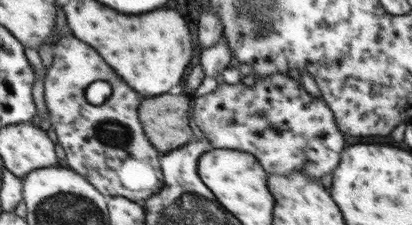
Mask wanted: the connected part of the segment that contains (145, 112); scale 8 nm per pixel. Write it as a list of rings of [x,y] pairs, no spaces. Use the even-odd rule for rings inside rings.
[[[163,94],[142,100],[138,117],[150,143],[161,156],[194,140],[189,127],[190,98],[180,95]]]

